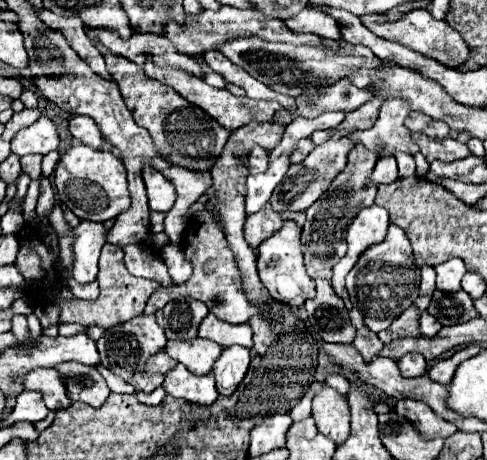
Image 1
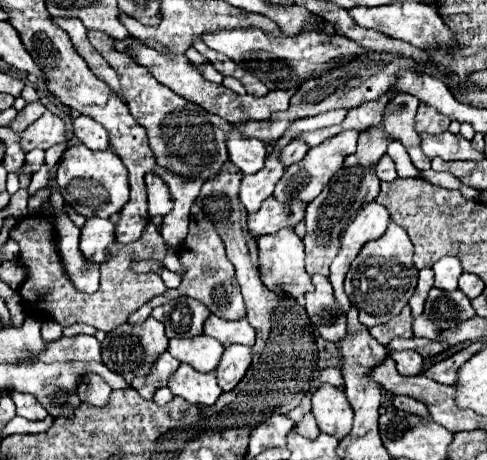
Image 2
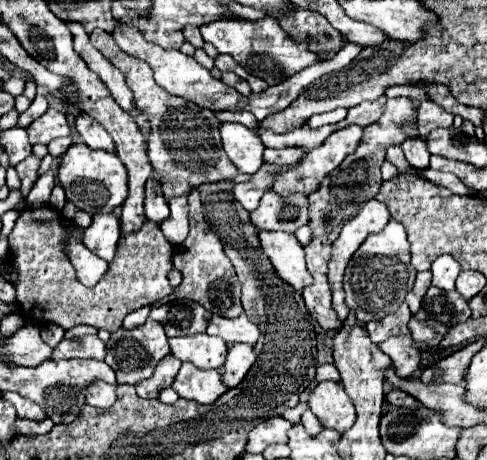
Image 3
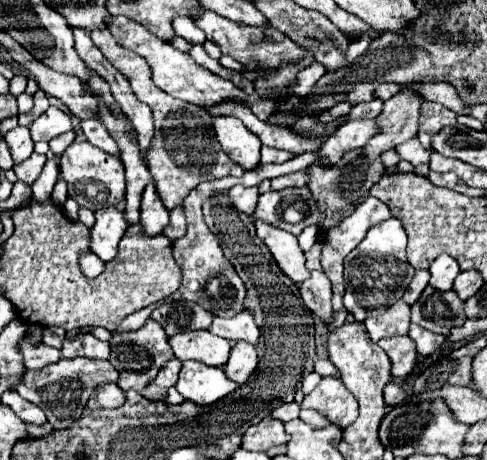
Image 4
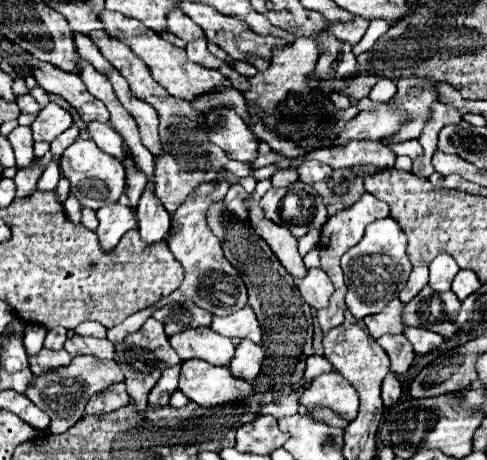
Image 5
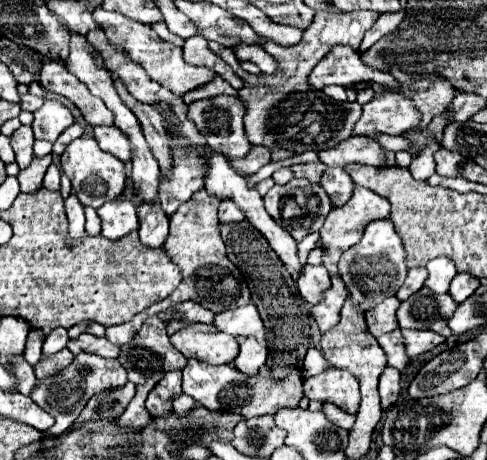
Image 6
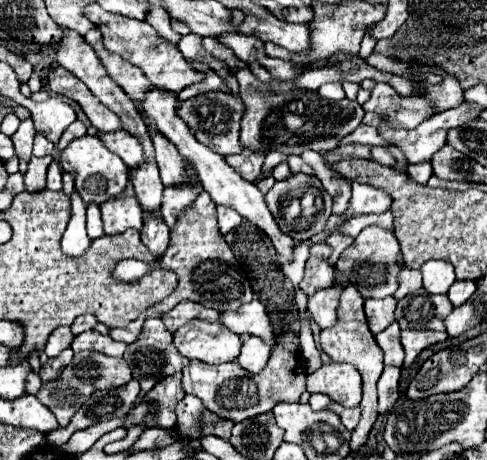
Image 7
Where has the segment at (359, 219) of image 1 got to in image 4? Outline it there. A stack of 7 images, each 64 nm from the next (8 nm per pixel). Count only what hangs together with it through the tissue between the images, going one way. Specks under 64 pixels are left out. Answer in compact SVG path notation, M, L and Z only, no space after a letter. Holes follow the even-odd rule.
M368 196L346 220L342 220L336 228L332 228L332 232L328 232L328 236L326 236L326 242L324 242L324 250L328 250L328 252L322 252L322 268L324 268L324 272L326 272L326 276L330 278L330 282L332 282L332 290L334 290L334 298L332 298L332 306L334 306L334 320L328 324L328 328L338 328L338 326L342 326L344 324L344 320L346 320L346 316L348 316L348 310L342 306L342 296L344 296L344 280L342 280L342 262L344 262L344 258L364 240L364 236L366 236L366 232L372 228L372 226L376 226L376 224L380 224L380 222L384 222L384 220L388 220L390 218L390 210L388 210L388 206L384 204L384 202L380 202L378 198L374 198L374 196Z

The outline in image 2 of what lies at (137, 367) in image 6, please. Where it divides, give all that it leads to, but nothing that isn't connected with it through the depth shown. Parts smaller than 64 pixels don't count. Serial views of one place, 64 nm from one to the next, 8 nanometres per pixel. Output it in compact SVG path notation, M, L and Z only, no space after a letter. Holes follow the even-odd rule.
M154 318L144 320L142 324L122 324L116 330L108 332L102 340L102 362L116 374L124 376L128 382L134 376L146 376L148 368L152 366L152 360L160 356L168 348L168 338L164 336L164 324L160 324Z

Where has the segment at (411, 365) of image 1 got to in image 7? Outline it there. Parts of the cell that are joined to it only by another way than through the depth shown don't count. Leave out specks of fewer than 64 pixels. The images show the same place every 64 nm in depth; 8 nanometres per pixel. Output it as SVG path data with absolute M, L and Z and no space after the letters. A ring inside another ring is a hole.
M390 324L384 332L380 332L376 336L376 342L378 346L384 350L384 362L390 364L390 366L402 366L404 362L404 350L402 350L402 344L400 344L400 328L398 324Z

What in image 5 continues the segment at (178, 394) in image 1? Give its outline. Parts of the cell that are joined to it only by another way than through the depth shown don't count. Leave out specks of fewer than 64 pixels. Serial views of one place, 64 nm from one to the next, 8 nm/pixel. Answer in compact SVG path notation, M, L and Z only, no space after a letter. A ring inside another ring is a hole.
M202 360L182 362L178 390L200 406L218 406L256 394L250 382L236 380L226 366L212 366Z

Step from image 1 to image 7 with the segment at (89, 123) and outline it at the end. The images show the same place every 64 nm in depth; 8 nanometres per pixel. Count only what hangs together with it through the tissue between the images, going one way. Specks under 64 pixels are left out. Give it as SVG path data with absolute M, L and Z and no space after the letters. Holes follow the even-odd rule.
M98 130L98 136L104 142L104 146L110 148L110 152L118 154L124 160L126 166L134 168L146 160L142 144L134 136L130 136L126 130L114 130L114 132L100 132Z

